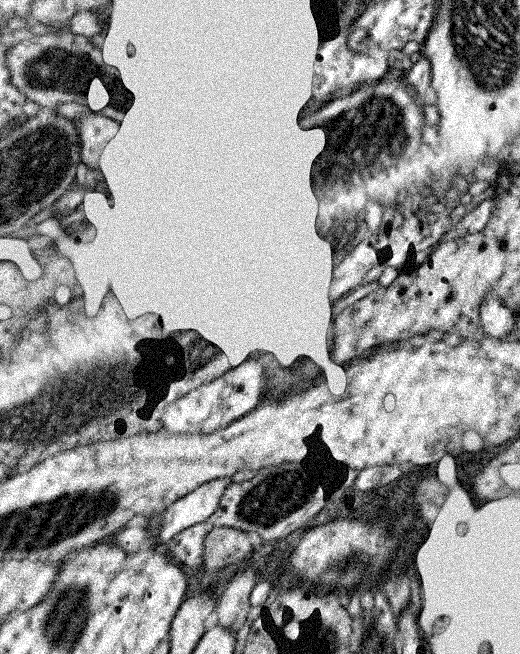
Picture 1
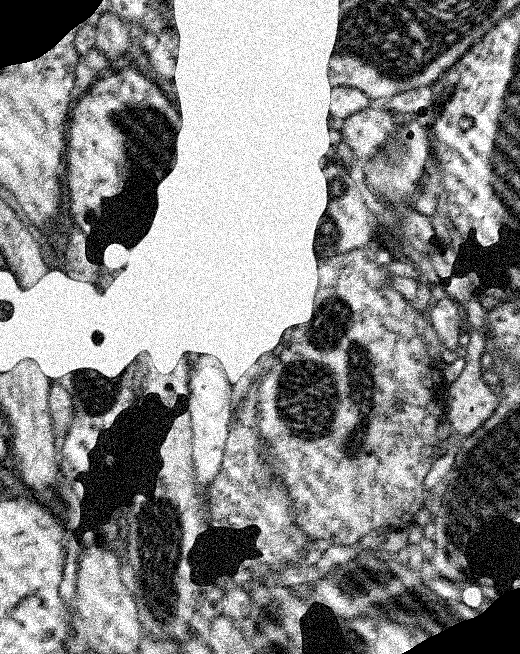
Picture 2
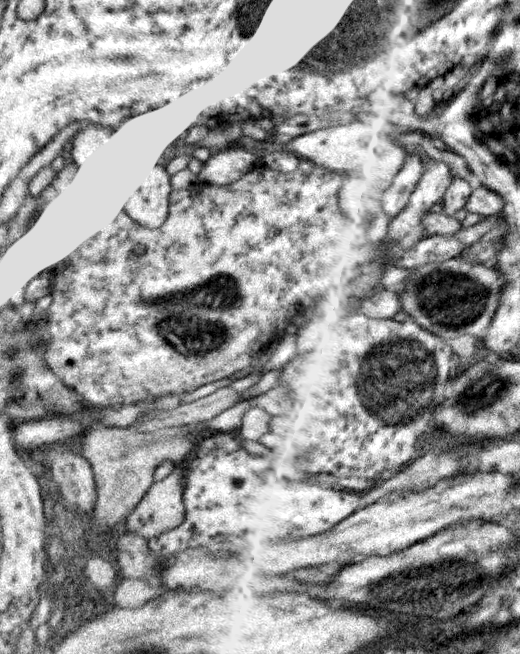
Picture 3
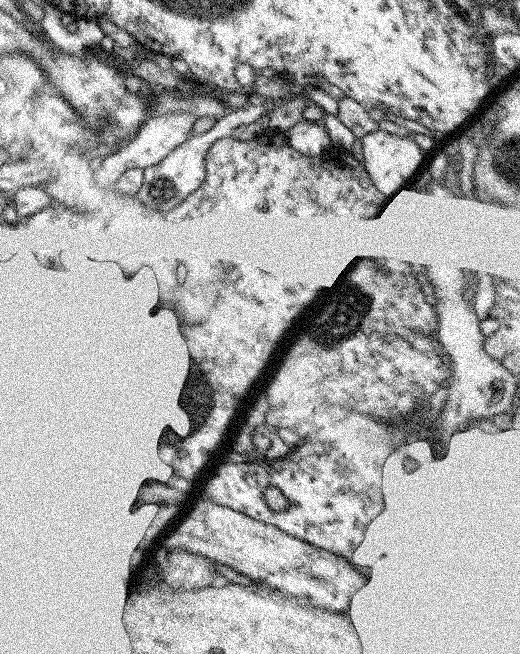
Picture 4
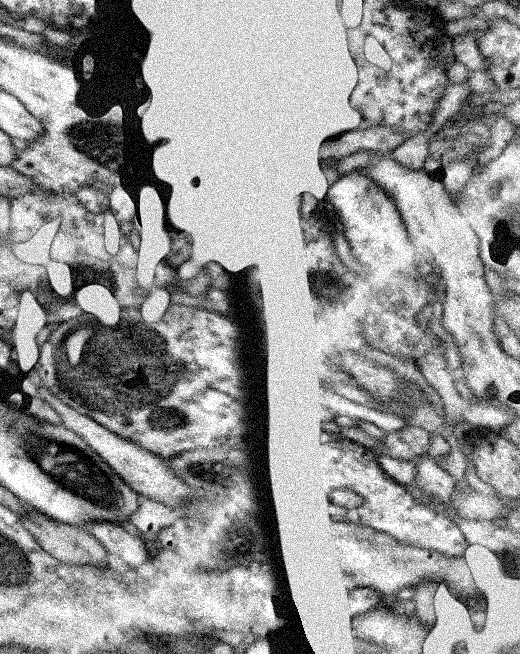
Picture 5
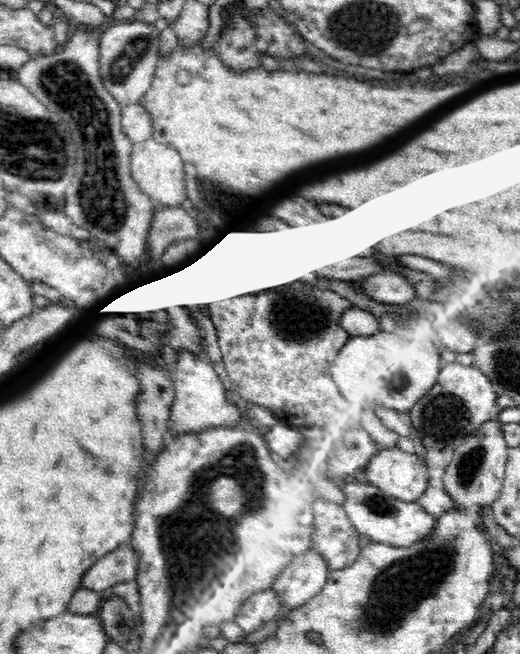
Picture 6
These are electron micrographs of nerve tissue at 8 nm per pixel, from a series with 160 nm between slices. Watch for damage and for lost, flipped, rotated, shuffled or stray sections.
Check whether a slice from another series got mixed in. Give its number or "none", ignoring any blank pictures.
6

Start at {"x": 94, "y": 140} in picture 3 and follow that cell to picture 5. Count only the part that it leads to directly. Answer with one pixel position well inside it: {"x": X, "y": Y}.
{"x": 375, "y": 230}

